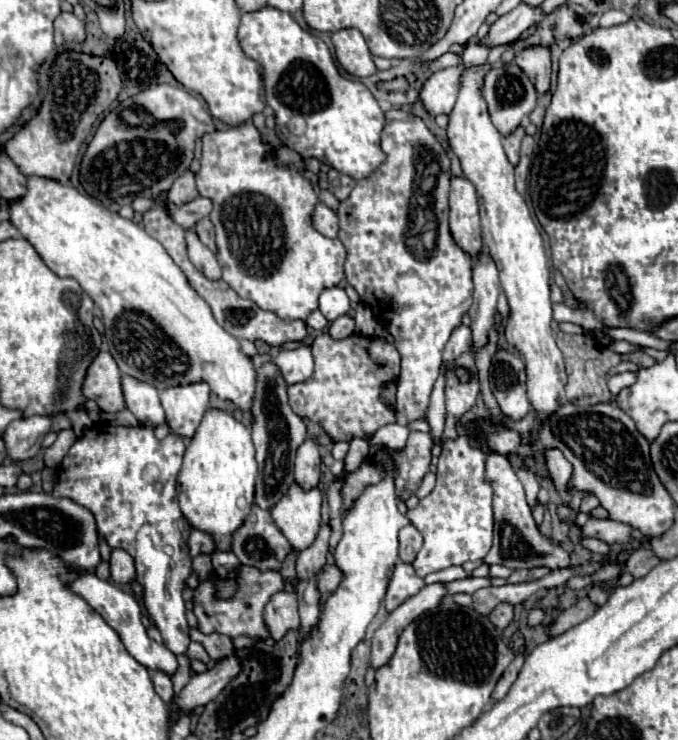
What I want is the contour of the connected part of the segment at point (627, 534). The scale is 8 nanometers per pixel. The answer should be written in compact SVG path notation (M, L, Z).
M588 519L588 523L582 527L582 537L596 537L608 545L626 545L632 541L632 527L612 519Z

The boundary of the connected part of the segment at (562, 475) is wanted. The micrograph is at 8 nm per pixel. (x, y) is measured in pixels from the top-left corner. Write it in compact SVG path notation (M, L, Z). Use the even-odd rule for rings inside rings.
M556 447L544 449L542 455L544 455L546 469L550 473L550 479L552 479L554 487L556 487L556 491L560 495L566 495L568 487L570 487L570 477L572 477L572 463Z

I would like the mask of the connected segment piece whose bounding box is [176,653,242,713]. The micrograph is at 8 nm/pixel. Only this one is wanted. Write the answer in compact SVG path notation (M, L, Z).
M232 653L218 661L214 667L210 667L204 673L196 673L190 683L182 689L182 693L176 697L176 709L188 713L190 709L198 705L206 705L216 697L234 677L238 677L242 671L238 657Z

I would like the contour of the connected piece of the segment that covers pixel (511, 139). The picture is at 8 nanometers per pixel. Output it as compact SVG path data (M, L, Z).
M520 127L520 129L516 129L514 133L510 133L506 139L504 139L504 151L506 151L506 157L508 157L508 161L516 167L518 165L518 151L520 151L520 141L522 141L522 137L524 137L524 129Z

